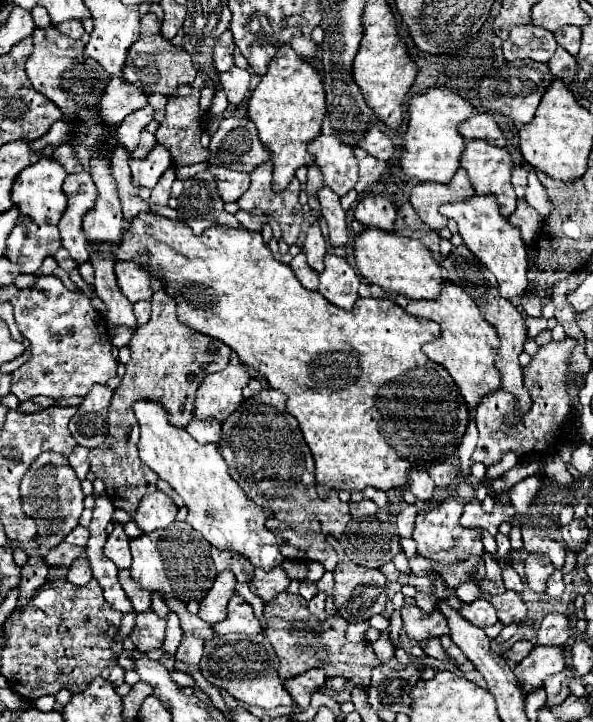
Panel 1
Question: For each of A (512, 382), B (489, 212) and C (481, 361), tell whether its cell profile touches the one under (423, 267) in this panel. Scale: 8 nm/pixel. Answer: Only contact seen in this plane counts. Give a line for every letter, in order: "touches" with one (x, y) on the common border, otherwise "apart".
A: touches (441, 269)
B: apart
C: touches (423, 299)

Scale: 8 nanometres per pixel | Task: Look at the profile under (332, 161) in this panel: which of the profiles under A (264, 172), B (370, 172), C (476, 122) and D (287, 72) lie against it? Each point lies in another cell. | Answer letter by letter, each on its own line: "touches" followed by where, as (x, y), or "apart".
A: apart
B: touches (357, 167)
C: apart
D: touches (309, 150)

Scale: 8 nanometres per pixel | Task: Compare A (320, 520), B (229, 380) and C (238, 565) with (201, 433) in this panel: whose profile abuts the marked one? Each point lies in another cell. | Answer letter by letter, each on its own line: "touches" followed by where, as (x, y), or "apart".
A: touches (221, 432)
B: touches (207, 416)
C: apart

